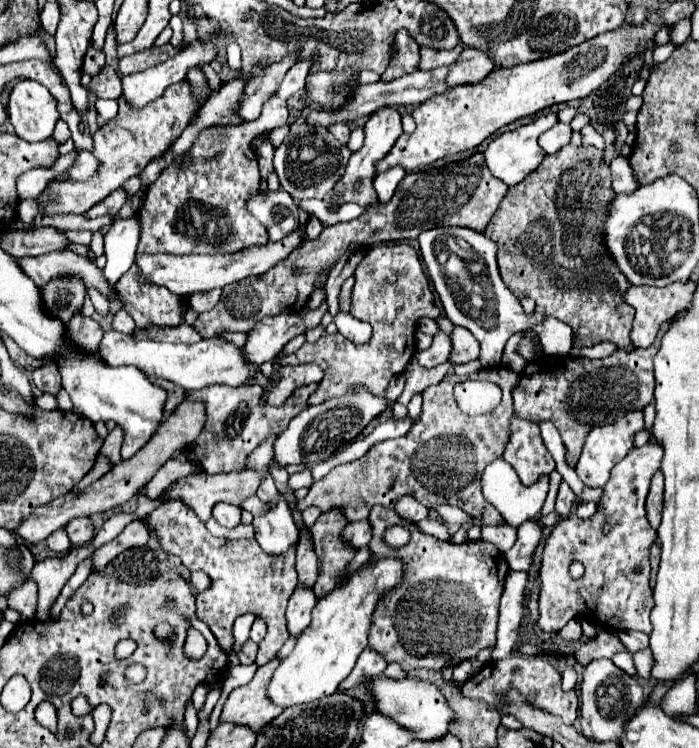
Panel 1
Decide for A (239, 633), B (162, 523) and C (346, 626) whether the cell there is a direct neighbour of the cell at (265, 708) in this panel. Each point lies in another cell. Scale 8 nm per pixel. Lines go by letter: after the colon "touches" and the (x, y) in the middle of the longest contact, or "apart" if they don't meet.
A: apart
B: touches (267, 663)
C: touches (268, 689)

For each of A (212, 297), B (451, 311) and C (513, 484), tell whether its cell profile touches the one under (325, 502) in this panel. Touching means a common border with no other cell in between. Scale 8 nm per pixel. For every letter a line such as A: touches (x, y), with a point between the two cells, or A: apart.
A: apart
B: touches (491, 367)
C: touches (483, 494)

